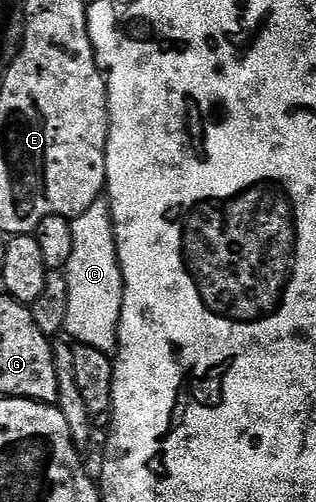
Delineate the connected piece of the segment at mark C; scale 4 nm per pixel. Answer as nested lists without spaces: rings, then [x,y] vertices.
[[[99,200],[91,204],[87,212],[72,219],[72,223],[71,236],[75,236],[75,248],[64,268],[70,299],[63,330],[70,334],[68,337],[74,343],[99,348],[99,352],[113,356],[117,353],[117,329],[121,323],[125,291],[121,262],[117,259],[117,238],[113,235],[113,212],[108,201]]]

